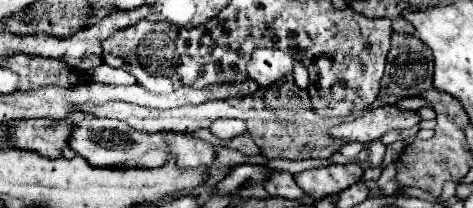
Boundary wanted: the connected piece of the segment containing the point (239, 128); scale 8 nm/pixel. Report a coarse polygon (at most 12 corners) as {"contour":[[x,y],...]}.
{"contour":[[218,119],[210,131],[222,141],[242,135],[240,119]]}

